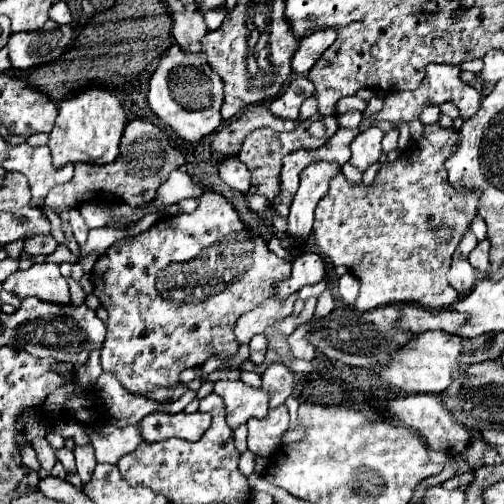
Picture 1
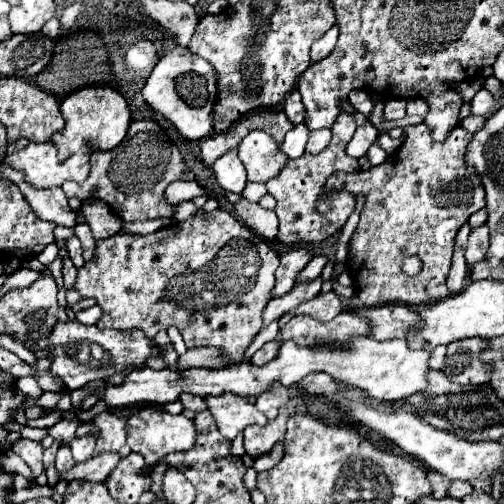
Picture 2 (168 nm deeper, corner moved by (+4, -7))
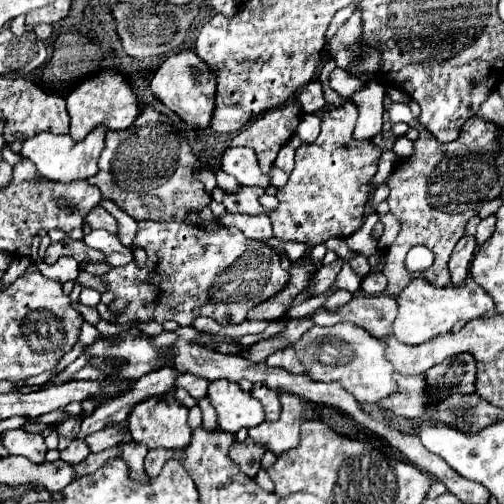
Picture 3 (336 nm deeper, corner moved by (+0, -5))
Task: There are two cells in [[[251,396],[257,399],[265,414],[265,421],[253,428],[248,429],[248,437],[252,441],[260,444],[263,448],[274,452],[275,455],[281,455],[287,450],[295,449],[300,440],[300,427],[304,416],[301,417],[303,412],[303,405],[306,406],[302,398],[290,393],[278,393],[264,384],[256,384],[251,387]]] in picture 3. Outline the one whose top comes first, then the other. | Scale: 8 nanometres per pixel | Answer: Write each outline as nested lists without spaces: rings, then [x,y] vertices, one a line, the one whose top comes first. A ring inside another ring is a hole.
[[[256,384],[251,387],[251,396],[257,399],[265,414],[265,421],[276,421],[282,412],[278,392],[264,384]]]
[[[278,393],[278,397],[282,408],[279,419],[276,421],[263,421],[261,424],[248,429],[248,437],[251,437],[252,441],[274,452],[275,455],[281,455],[285,451],[295,449],[298,446],[300,427],[304,420],[304,416],[301,417],[301,412],[303,412],[303,405],[306,406],[302,398],[295,394]]]

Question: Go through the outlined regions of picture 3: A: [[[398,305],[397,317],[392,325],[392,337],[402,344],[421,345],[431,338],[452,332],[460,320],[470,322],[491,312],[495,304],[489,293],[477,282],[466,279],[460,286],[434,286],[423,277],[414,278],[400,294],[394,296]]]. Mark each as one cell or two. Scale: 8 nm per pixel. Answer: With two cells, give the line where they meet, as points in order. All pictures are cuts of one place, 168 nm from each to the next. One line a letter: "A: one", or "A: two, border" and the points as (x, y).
A: one

